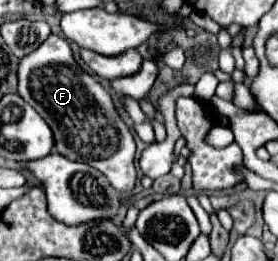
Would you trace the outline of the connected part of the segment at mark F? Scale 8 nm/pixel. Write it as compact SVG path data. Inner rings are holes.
M51 34L47 42L21 60L19 96L45 118L53 130L55 150L59 154L97 168L119 192L131 192L135 188L135 140L119 118L109 92L73 60L65 38Z

